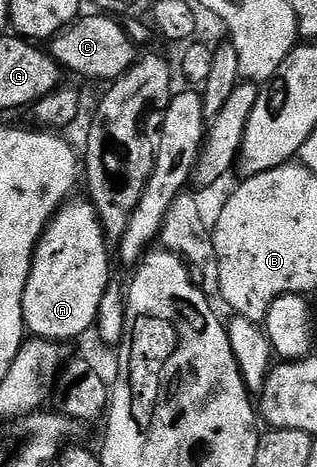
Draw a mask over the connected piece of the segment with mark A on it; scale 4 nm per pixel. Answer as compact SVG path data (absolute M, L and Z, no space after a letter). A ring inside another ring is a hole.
M76 201L65 202L45 226L44 235L36 245L22 300L27 333L57 344L80 338L95 327L98 304L102 304L102 292L106 292L110 281L110 247L104 239L100 217L91 201Z

